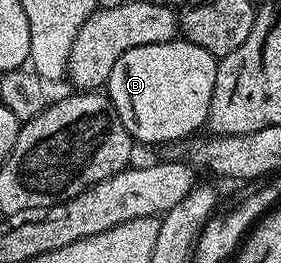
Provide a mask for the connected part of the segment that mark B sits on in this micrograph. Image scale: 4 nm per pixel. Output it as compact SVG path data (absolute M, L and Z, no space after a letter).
M181 38L152 46L136 46L128 50L128 54L120 54L116 66L112 66L108 95L120 122L124 122L137 143L138 140L142 144L170 144L173 140L182 142L193 137L197 133L194 131L209 121L217 69L218 60L212 53Z

